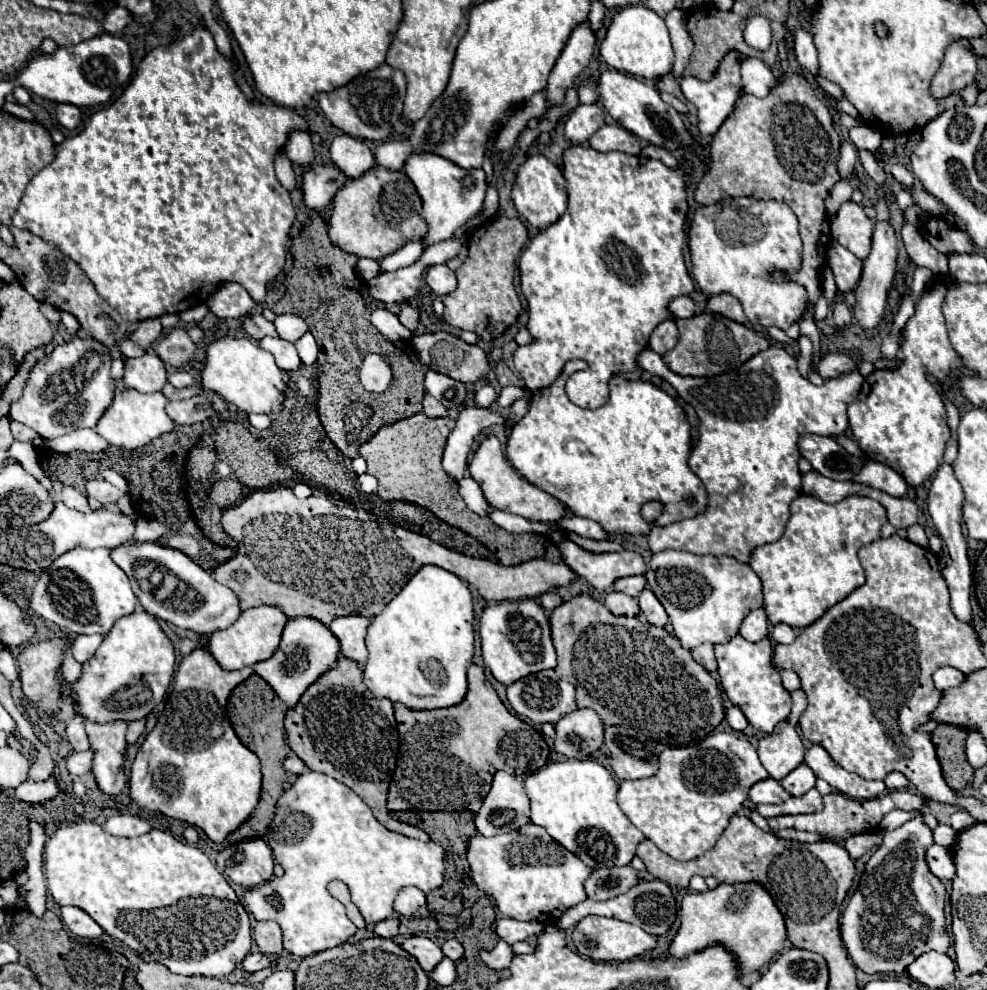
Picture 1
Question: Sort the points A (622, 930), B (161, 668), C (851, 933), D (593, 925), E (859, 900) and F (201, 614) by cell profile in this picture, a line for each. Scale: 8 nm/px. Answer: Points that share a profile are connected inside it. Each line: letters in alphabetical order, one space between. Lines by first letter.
A D
B
C E
F

